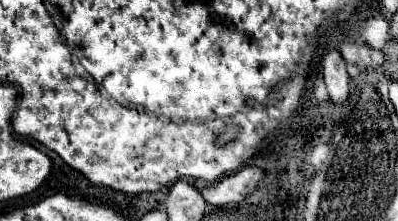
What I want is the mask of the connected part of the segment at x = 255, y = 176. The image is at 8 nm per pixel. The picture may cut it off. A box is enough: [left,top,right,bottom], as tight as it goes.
[201,167,265,205]

